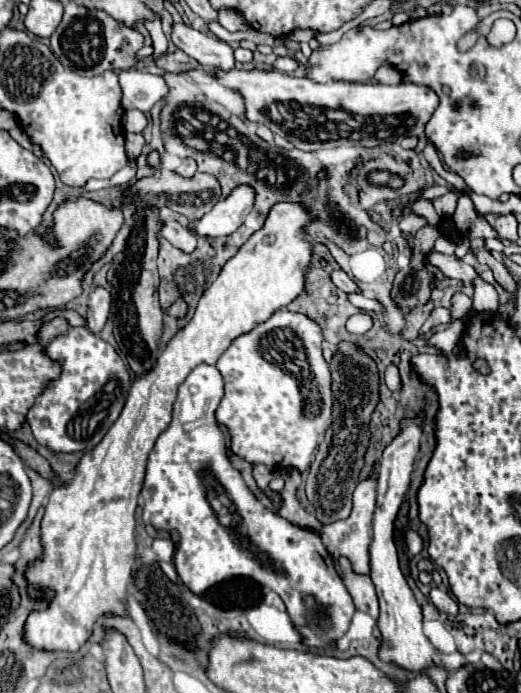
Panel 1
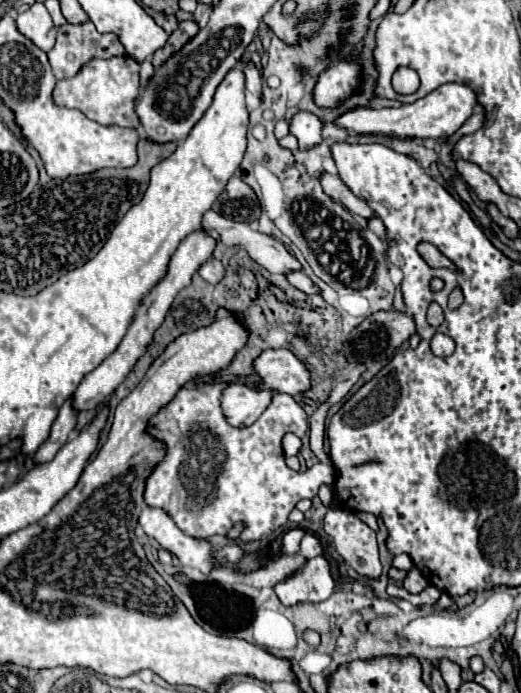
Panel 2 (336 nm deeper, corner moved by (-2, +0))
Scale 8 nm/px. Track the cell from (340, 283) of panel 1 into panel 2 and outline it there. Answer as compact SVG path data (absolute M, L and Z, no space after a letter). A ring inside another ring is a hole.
M208 210L204 214L204 228L216 230L222 238L222 244L244 248L248 256L268 272L286 274L288 270L300 270L298 260L284 248L282 242L274 240L268 234L252 230L248 224L222 218L220 214Z

